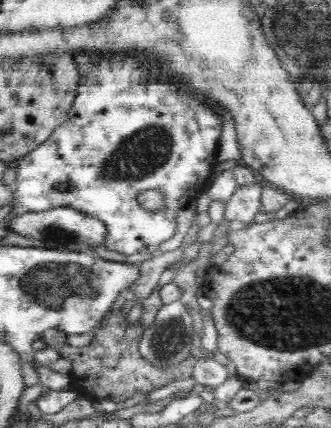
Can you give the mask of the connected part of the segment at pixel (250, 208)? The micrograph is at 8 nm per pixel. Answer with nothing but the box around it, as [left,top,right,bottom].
[224,183,263,225]

